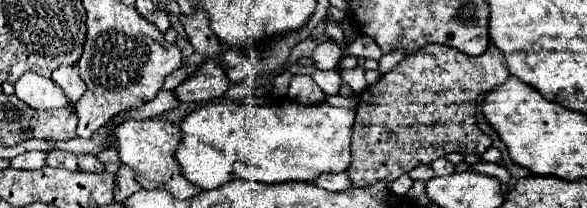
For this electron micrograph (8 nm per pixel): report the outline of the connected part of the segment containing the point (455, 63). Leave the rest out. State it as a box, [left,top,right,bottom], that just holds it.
[348,44,510,188]

